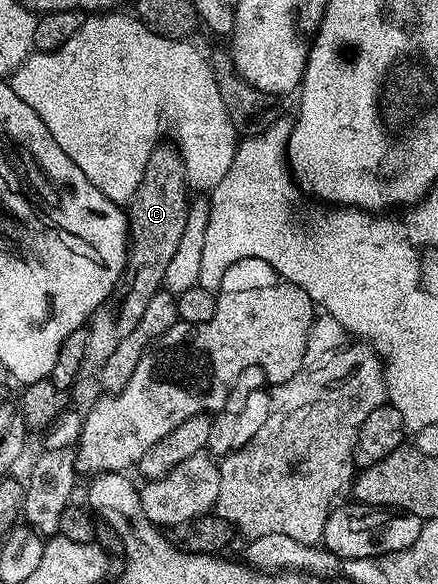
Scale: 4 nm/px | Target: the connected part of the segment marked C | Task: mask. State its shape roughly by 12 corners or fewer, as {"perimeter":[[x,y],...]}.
{"perimeter":[[159,145],[128,204],[126,270],[86,329],[100,369],[163,290],[190,203]]}

